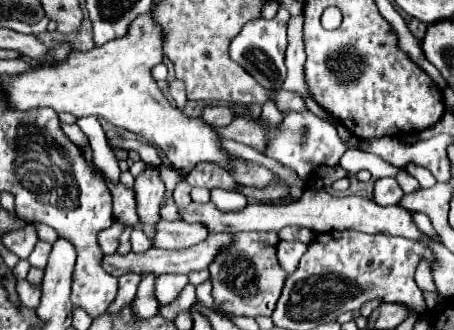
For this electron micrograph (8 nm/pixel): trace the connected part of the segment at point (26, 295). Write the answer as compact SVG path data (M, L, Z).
M20 280L20 282L16 284L16 290L18 290L20 300L22 300L22 304L24 304L26 308L38 308L38 304L40 304L40 296L42 296L40 288L30 286L28 280Z

